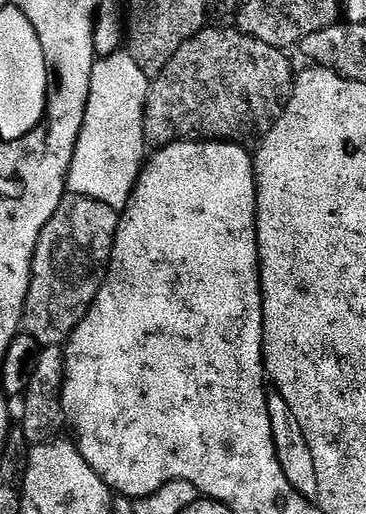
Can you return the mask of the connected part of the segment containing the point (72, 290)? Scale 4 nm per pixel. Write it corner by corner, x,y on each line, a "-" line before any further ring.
68,193
61,200
57,212
53,212
49,224
45,224
37,240
35,258
31,261
31,283
25,300
21,327
22,333
33,336
33,340
37,340
40,347
62,347
77,328
77,324
81,324
81,320
89,312
97,292
103,287
105,274
100,267
111,260
111,249
117,236
119,216
120,211
114,205

